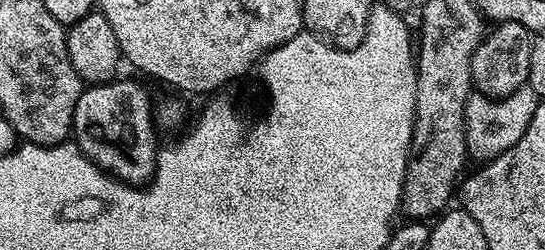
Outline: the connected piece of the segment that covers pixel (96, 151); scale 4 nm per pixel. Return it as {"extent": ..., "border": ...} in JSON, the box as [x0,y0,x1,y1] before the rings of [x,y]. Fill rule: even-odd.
{"extent":[73,79,160,187],"border":[[[111,79],[83,88],[74,112],[73,140],[111,177],[139,187],[153,178],[160,140],[154,134],[156,113],[150,93],[138,81]]]}

